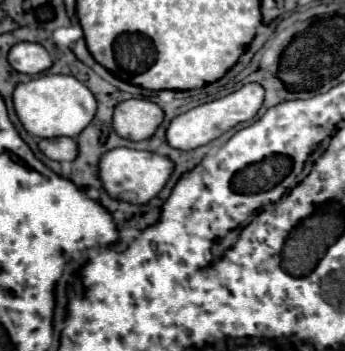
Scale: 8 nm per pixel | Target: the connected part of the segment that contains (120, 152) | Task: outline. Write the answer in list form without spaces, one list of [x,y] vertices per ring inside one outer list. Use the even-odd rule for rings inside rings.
[[[111,149],[111,153],[103,155],[103,161],[99,163],[99,177],[103,177],[103,185],[107,193],[115,199],[127,201],[127,203],[149,203],[157,193],[165,187],[169,181],[175,165],[169,157],[151,153],[151,151],[137,151],[137,149]]]

